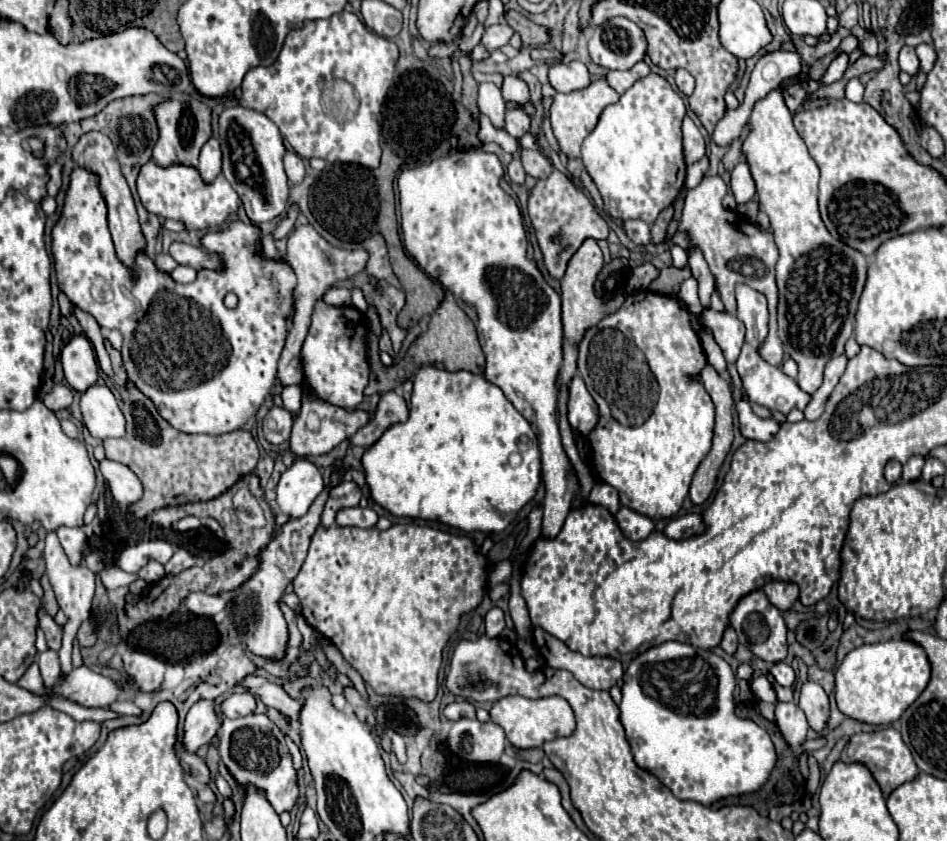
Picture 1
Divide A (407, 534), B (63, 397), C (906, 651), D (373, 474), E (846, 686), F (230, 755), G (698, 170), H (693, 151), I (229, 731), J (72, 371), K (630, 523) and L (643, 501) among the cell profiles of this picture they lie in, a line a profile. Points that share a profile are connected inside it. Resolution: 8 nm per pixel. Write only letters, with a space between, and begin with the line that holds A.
A
B
C E
D
F I
G
H
J
K
L

